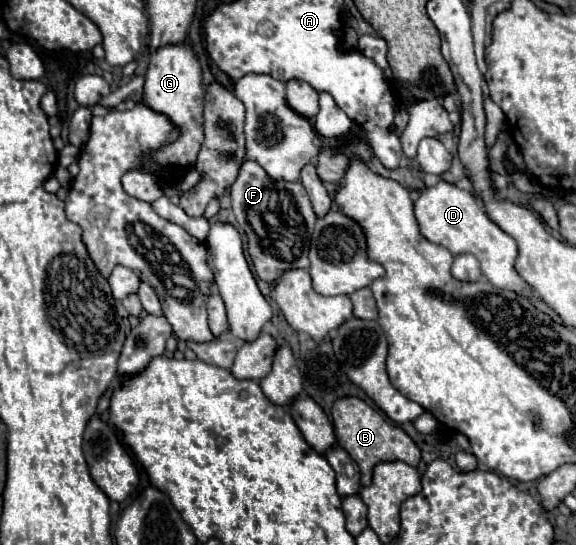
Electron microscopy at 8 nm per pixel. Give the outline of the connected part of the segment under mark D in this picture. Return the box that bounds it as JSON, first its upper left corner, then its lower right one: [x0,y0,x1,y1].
[415,182,533,296]

